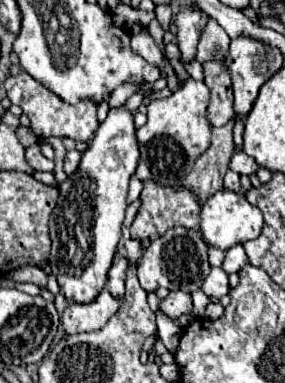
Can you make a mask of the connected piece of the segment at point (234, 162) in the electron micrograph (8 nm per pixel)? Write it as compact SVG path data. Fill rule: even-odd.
M234 152L234 158L230 160L230 168L232 168L234 172L238 172L238 174L250 176L250 174L256 174L258 164L256 164L248 154L244 154L244 152Z

